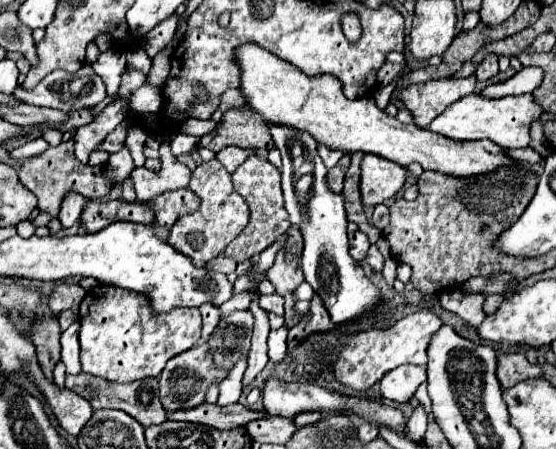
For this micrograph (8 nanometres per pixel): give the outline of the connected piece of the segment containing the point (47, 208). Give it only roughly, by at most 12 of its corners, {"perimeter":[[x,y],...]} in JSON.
{"perimeter":[[62,142],[22,162],[18,178],[38,210],[58,214],[70,190],[88,200],[110,192],[104,166],[74,158]]}

